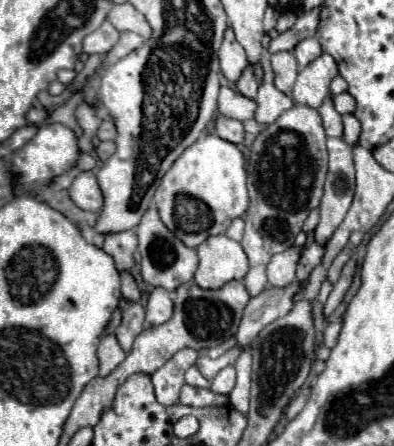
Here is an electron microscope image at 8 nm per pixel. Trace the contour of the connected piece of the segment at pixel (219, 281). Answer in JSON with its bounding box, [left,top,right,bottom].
[195,235,249,289]

